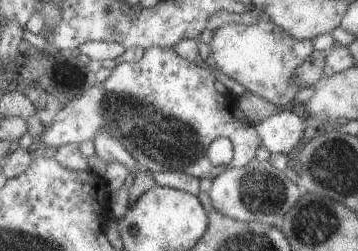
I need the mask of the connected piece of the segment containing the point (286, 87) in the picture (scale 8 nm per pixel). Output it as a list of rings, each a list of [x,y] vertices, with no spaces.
[[[261,19],[253,26],[223,24],[214,30],[209,46],[217,69],[280,109],[289,108],[302,90],[294,80],[294,70],[315,52],[312,40],[295,40],[267,19]]]

